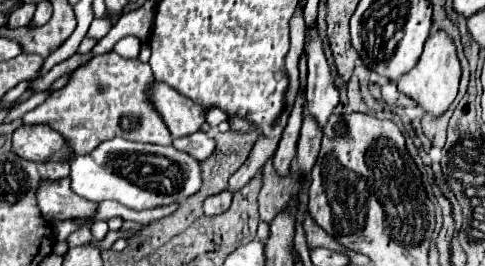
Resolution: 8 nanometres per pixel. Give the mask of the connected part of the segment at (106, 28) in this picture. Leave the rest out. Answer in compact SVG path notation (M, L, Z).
M94 20L92 24L90 24L90 30L88 30L88 36L94 36L94 38L104 38L108 32L110 32L110 28L112 28L112 24L110 24L110 20Z

